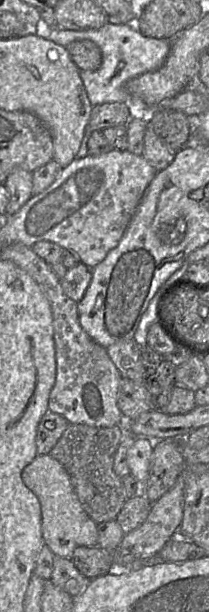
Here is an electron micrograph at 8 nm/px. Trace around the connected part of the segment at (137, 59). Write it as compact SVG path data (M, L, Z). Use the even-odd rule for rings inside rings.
M40 18L35 35L63 47L73 41L83 39L89 39L97 44L102 54L101 66L95 71L79 70L81 80L93 106L128 101L131 96L126 92L125 84L139 75L159 69L170 52L170 40L144 36L134 24L107 22L99 29L67 30L58 28L58 26L49 27Z

